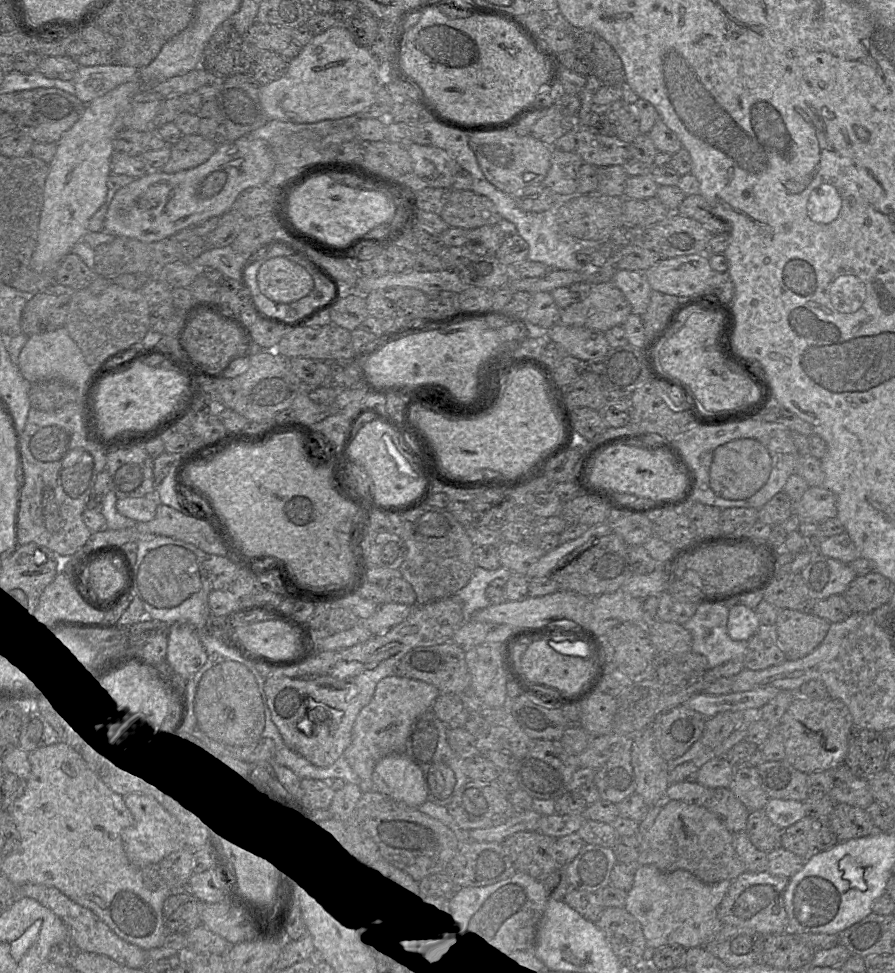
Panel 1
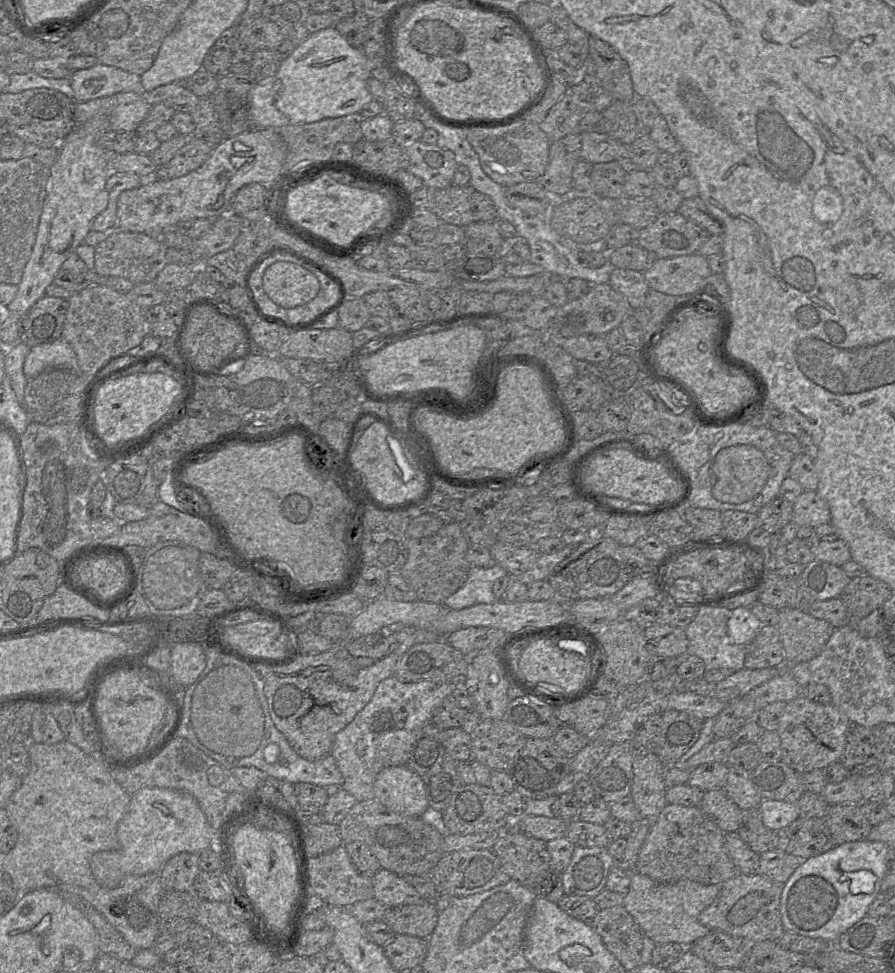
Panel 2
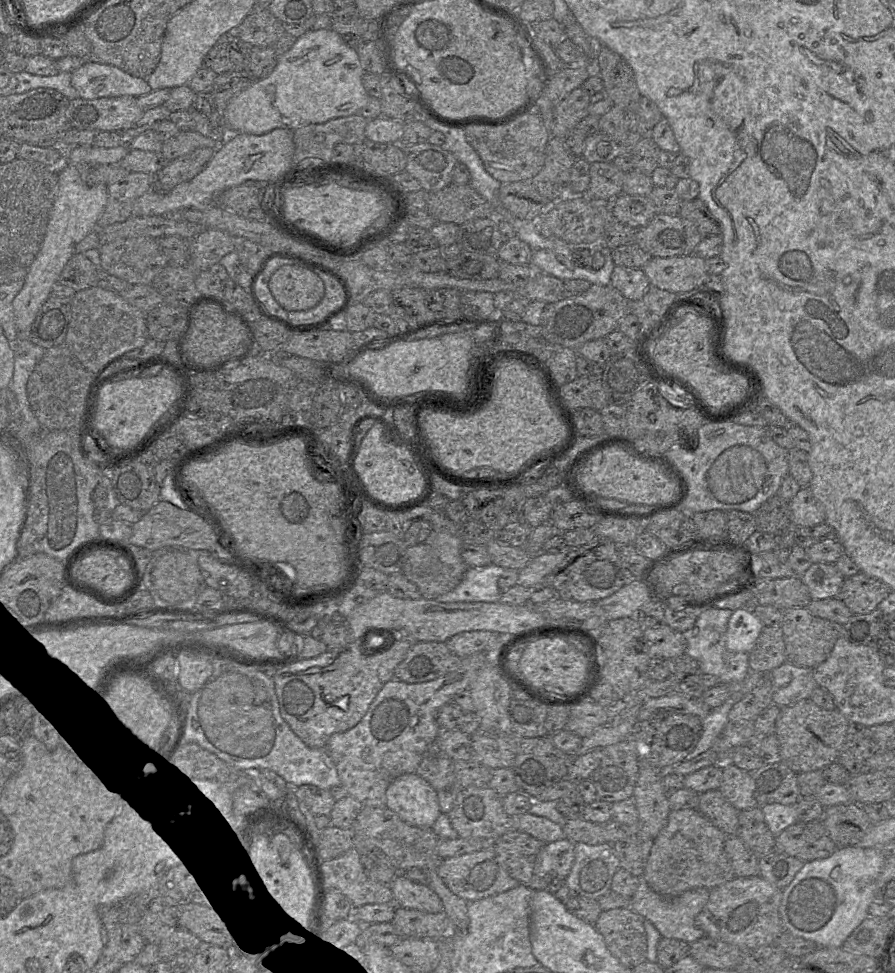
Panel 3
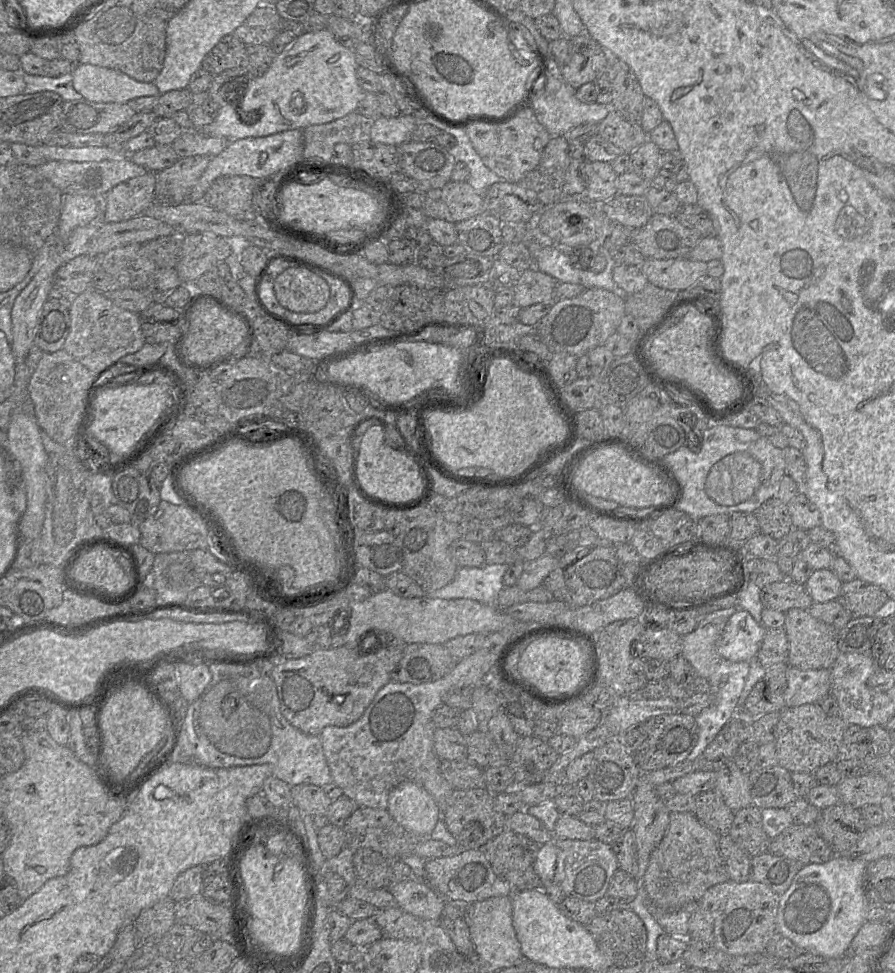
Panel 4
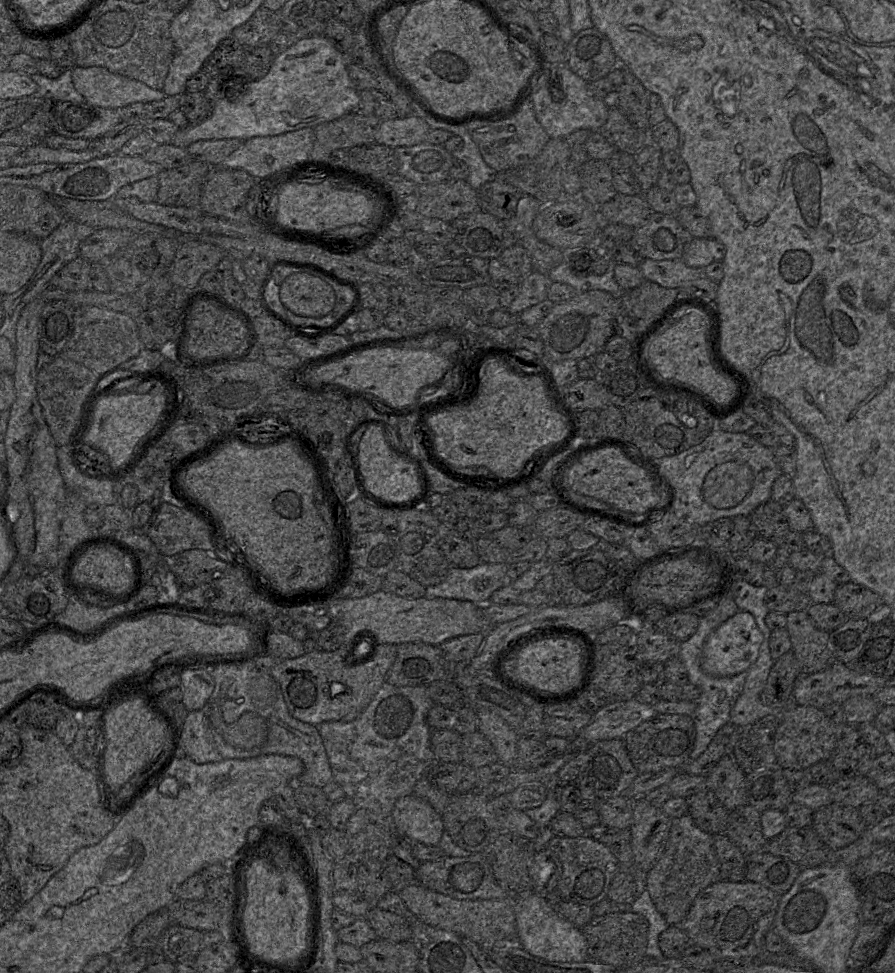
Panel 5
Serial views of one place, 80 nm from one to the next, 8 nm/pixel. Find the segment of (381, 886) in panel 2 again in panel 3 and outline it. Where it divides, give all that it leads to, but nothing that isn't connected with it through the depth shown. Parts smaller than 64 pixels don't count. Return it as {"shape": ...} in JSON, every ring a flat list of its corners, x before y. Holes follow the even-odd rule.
{"shape":[[396,876,390,883,393,905,425,913,442,912,442,904,432,889,425,884,418,884]]}

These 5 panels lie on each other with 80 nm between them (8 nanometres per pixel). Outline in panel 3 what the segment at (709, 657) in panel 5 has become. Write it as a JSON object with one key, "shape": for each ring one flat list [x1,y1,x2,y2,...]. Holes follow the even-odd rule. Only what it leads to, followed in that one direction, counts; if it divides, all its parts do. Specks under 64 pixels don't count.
{"shape":[[751,608,733,610,726,630,726,646,730,651,749,653,764,625]]}

